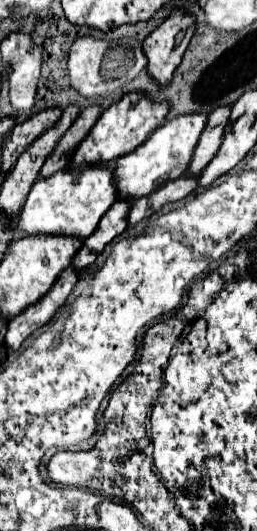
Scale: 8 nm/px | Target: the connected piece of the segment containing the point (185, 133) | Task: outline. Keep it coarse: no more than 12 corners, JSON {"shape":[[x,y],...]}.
{"shape":[[209,113],[157,127],[119,157],[119,199],[137,199],[189,169]]}

